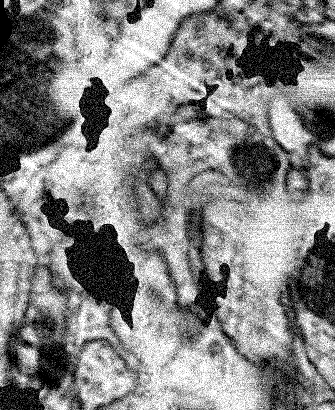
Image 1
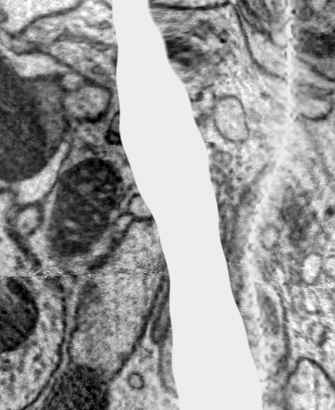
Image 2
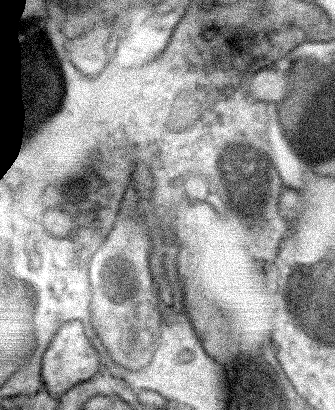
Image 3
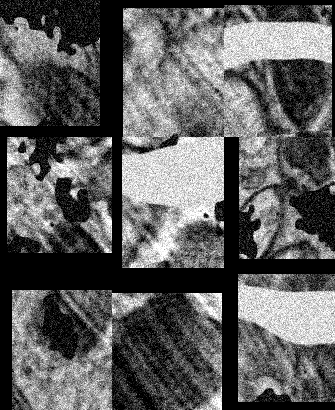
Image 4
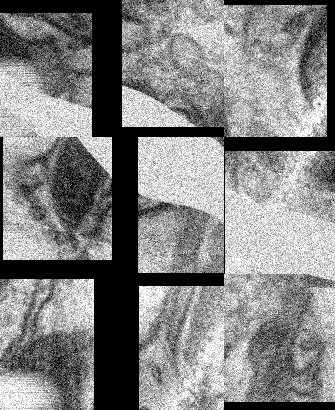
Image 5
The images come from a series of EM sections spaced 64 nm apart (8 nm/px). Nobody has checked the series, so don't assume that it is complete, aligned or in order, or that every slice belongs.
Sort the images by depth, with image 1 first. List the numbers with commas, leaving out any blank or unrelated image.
1, 3, 2, 5, 4

